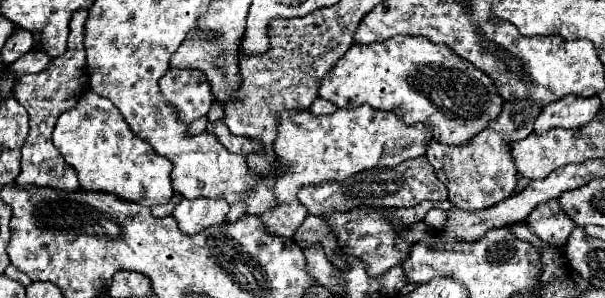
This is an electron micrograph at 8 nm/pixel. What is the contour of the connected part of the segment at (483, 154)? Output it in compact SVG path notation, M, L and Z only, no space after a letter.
M505 100L503 112L497 116L497 120L491 120L483 132L473 136L463 146L445 146L439 140L431 140L427 158L433 164L439 180L443 180L443 184L449 188L449 200L457 208L483 210L513 194L517 184L517 168L509 156L509 144L527 138L533 132L533 122L541 110L543 108L533 100Z

